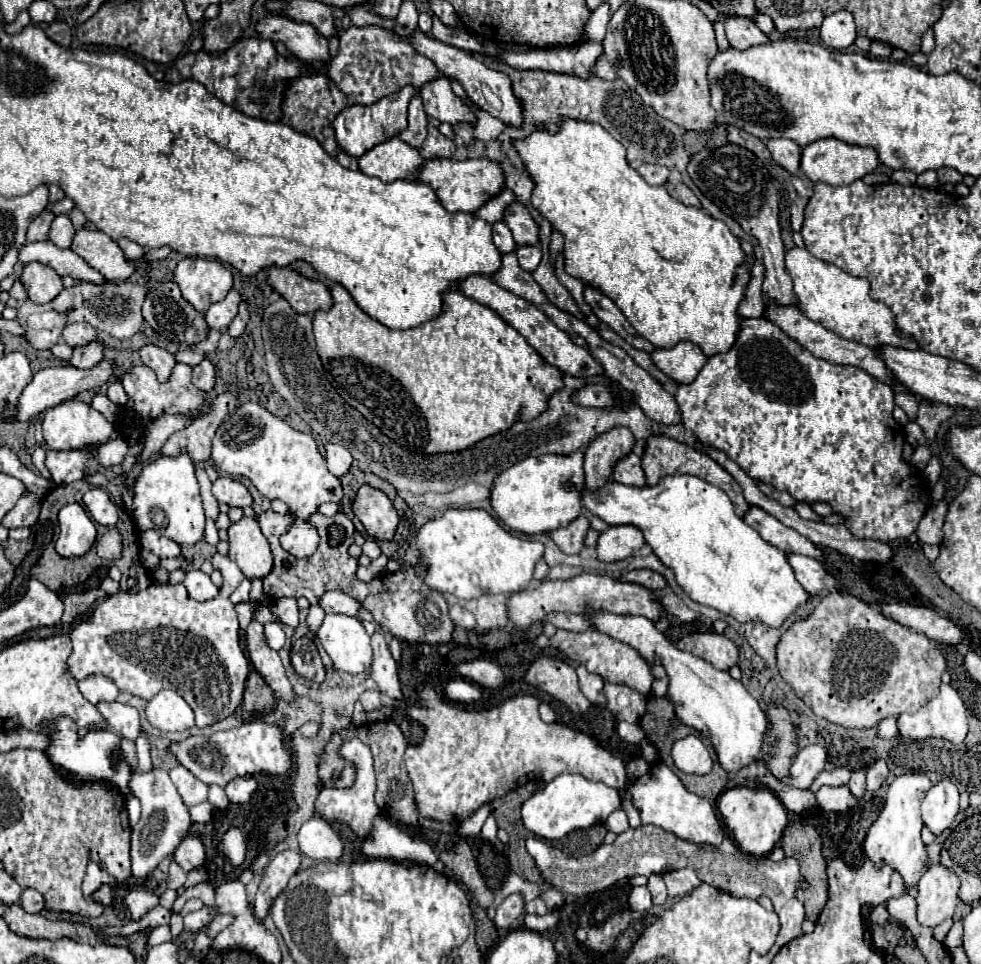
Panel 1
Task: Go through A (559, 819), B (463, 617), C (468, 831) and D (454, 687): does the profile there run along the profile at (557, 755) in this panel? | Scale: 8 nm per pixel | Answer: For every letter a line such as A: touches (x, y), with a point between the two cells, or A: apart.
A: touches (588, 779)
B: apart
C: touches (472, 813)
D: touches (446, 699)

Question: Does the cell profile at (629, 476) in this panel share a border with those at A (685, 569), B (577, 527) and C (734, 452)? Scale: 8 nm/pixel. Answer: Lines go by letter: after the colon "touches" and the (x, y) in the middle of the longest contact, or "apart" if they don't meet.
A: touches (626, 484)
B: apart
C: apart

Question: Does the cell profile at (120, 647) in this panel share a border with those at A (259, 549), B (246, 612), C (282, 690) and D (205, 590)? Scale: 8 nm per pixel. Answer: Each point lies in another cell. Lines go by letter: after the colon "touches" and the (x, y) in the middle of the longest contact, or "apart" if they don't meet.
A: touches (237, 565)
B: touches (237, 616)
C: touches (247, 656)
D: touches (195, 599)

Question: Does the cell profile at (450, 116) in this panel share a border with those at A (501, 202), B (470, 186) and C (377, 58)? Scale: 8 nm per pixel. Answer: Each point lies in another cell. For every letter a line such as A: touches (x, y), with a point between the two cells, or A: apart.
A: apart
B: apart
C: touches (429, 81)

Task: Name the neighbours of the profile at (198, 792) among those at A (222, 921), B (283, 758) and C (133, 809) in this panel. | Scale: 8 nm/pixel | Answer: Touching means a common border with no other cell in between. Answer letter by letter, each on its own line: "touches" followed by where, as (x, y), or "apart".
A: apart
B: touches (193, 774)
C: apart

